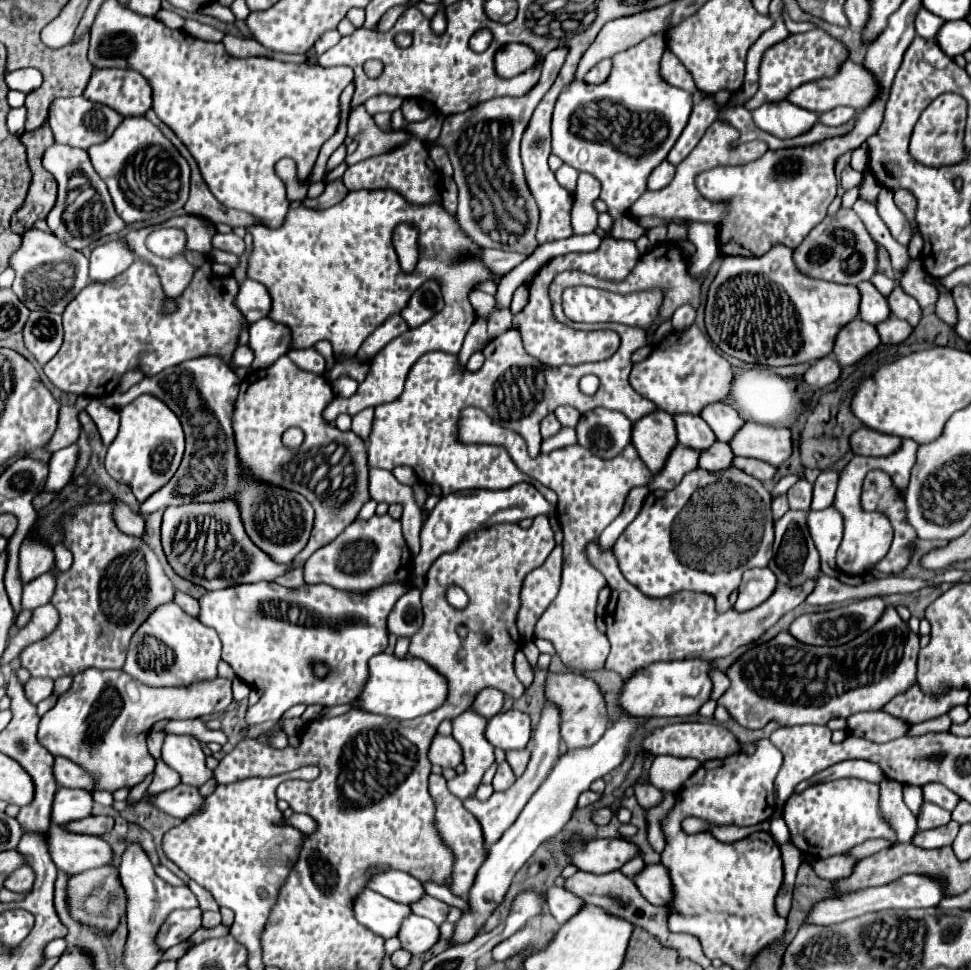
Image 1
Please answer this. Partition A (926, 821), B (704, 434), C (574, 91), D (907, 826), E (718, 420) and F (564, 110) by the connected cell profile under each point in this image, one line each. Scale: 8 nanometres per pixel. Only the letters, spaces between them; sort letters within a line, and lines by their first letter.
A
B
C F
D
E

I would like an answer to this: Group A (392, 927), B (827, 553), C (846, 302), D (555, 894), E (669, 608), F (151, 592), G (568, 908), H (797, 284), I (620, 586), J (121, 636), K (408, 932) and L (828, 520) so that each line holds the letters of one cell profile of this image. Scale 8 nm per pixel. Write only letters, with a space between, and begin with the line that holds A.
A
B L
C H
D G
E I
F J
K

